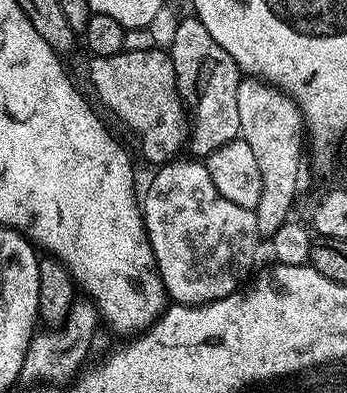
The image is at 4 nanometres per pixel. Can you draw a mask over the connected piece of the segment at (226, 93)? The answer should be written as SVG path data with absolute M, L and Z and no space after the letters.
M195 16L183 19L174 28L167 53L175 68L177 91L191 119L187 139L188 153L193 156L208 156L240 135L239 84L243 72Z

